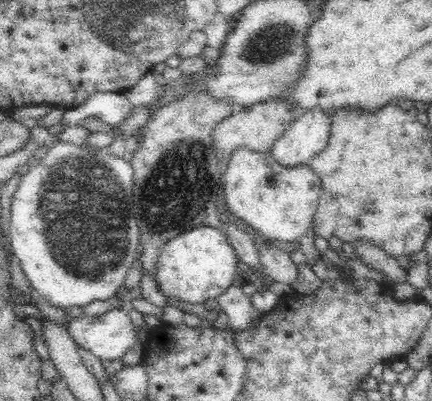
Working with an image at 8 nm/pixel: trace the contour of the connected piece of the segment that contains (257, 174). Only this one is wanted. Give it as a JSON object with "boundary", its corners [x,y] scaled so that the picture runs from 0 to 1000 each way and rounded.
{"boundary":[[[551,367],[512,436],[523,516],[563,564],[581,564],[618,599],[690,601],[725,564],[745,481],[741,436],[718,411],[657,414],[625,377]]]}

